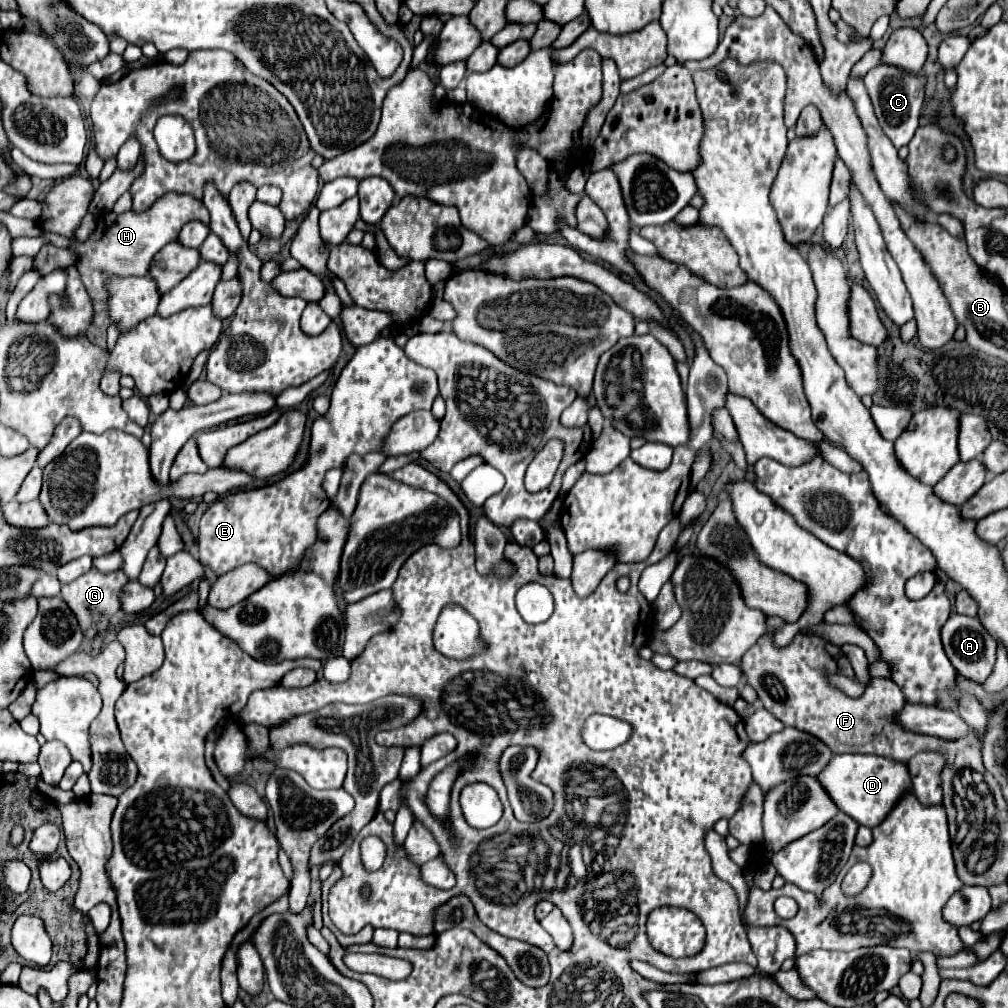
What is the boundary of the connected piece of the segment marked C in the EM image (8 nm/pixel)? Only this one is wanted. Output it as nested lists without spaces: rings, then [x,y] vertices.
[[[877,65],[875,69],[871,69],[865,75],[865,85],[867,85],[869,97],[873,101],[873,107],[875,107],[883,133],[891,139],[891,143],[897,149],[901,149],[903,145],[907,145],[913,139],[915,129],[919,127],[919,111],[923,107],[925,79],[921,75],[909,75],[897,67]]]

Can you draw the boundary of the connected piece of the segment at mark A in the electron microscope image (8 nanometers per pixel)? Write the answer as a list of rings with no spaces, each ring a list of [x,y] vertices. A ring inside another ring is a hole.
[[[959,613],[951,615],[947,623],[943,625],[941,639],[943,639],[943,647],[945,647],[949,661],[953,663],[953,667],[957,669],[961,677],[975,681],[975,683],[983,683],[989,677],[995,665],[995,639],[989,635],[989,631],[981,625],[977,617],[967,617]]]

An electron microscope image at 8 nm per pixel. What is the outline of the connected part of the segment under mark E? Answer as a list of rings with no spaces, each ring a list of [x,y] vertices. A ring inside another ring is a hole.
[[[379,337],[371,341],[365,347],[359,347],[353,355],[353,359],[345,365],[341,371],[333,393],[331,393],[331,407],[329,411],[315,419],[311,427],[311,447],[309,447],[309,461],[303,469],[291,473],[283,481],[277,481],[273,485],[251,489],[251,491],[235,491],[227,497],[221,497],[213,505],[207,507],[207,511],[201,517],[199,525],[199,561],[203,567],[209,567],[215,575],[223,575],[235,567],[241,567],[245,563],[255,563],[269,571],[271,575],[283,575],[289,571],[295,571],[305,555],[305,551],[317,541],[317,517],[329,507],[329,499],[325,491],[321,489],[321,481],[327,469],[343,467],[345,457],[351,453],[371,453],[381,447],[383,437],[389,433],[391,425],[401,419],[403,415],[411,411],[431,411],[435,397],[439,395],[437,387],[437,375],[433,369],[417,365],[411,361],[401,347],[393,341],[393,337]]]

